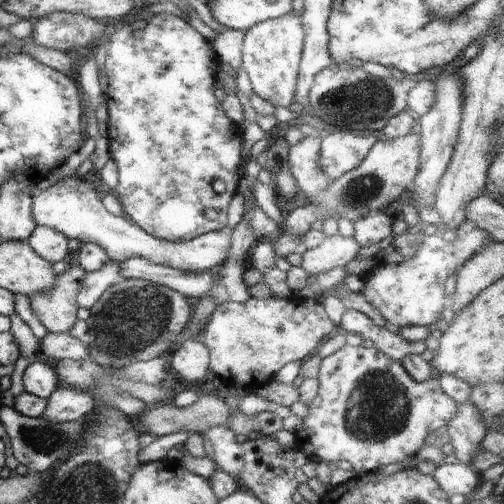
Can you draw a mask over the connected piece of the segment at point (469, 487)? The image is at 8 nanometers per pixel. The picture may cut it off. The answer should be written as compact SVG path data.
M447 459L441 465L437 465L433 477L448 496L453 494L472 496L473 491L482 483L479 473L454 459Z

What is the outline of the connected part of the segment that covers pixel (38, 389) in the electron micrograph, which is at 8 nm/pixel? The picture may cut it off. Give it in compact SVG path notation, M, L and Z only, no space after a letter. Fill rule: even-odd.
M33 359L23 374L23 386L26 392L49 399L50 395L61 386L61 382L55 373L55 368Z

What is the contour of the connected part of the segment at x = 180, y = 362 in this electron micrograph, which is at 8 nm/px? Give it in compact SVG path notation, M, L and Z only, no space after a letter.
M201 338L186 339L170 352L171 367L190 386L203 384L210 369L209 350Z

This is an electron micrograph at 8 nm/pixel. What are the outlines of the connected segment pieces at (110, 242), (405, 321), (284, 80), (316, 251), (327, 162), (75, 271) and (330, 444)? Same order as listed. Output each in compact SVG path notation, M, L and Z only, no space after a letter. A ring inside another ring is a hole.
M78 175L59 179L53 186L32 195L32 216L36 225L44 225L64 234L69 240L76 238L81 243L94 243L103 248L110 260L122 261L142 257L152 262L172 267L182 272L199 273L212 271L225 264L231 247L233 229L224 227L210 231L187 241L159 239L126 217L117 217L106 210L102 199Z
M464 219L456 228L457 235L453 241L445 241L439 235L424 235L411 260L404 263L378 264L365 275L365 288L360 294L366 297L382 316L388 321L402 327L422 325L434 328L445 308L448 297L444 293L444 283L450 274L482 250L489 234L473 220Z
M292 10L278 18L259 22L244 33L242 68L248 74L253 92L272 106L288 108L294 102L297 72L305 45L302 13Z
M325 236L325 239L316 248L303 252L303 269L308 276L319 275L333 268L343 268L349 261L356 258L361 246L354 238Z
M341 129L321 137L320 170L329 181L356 168L376 142L372 132Z
M70 265L56 277L53 287L29 298L32 310L51 333L66 334L78 320L77 294L85 278L86 271L80 265Z
M345 343L334 354L324 357L319 368L319 389L308 405L309 414L302 419L303 425L294 433L293 450L301 450L317 462L346 460L352 464L357 475L377 472L380 466L403 462L414 458L429 443L429 435L447 426L457 415L458 405L441 389L436 374L424 382L414 380L402 363L389 359L376 347L349 345Z

